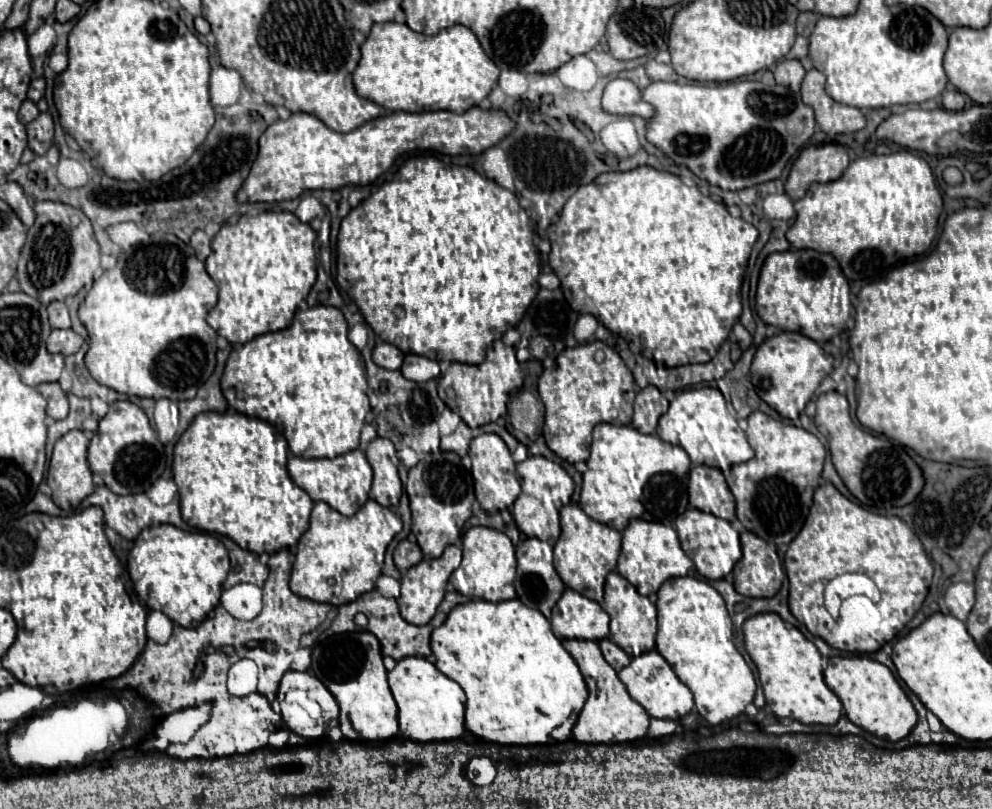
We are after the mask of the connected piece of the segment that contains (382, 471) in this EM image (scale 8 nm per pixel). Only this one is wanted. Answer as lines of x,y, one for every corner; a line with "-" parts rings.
374,437
366,447
368,463
374,471
370,499
384,507
396,507
402,495
402,483
398,477
398,455
390,439

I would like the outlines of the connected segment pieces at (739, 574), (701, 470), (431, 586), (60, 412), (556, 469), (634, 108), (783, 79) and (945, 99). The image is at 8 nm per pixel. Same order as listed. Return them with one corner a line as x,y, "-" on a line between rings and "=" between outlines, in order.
750,531
740,533
742,559
734,565
734,587
746,597
774,597
782,585
782,560
773,545
=
694,465
688,478
689,504
704,513
734,521
734,495
730,493
720,469
708,465
=
450,545
450,547
444,549
442,557
438,557
438,559
422,559
418,565
414,565
414,567
410,567
406,571
406,575
402,577
402,595
398,597
398,607
400,615
406,617
408,623
426,625
434,617
440,601
444,599
448,577
452,575
452,571
460,565
461,561
462,549
456,547
456,545
=
42,383
42,385
38,385
38,391
48,401
46,413
52,419
66,419
66,415
68,415
68,399
66,399
66,393
62,391
62,387
58,383
=
532,455
526,461
518,463
518,477
522,485
522,493
514,501
512,517
518,529
526,537
538,537
542,541
556,541
560,537
560,519
558,511
570,503
570,495
574,491
572,477
562,469
560,463
554,463
542,455
=
612,79
602,97
602,107
614,115
640,115
644,119
654,117
654,107
642,99
642,91
630,79
=
784,59
784,61
780,61
780,63
776,65
776,69
774,69
774,79
776,79
776,83
778,83
778,85
784,85
784,87
788,87
788,89
792,89
792,91
800,91
800,83
802,83
804,75
806,75
806,71
804,71
802,63
796,61
796,59
792,59
792,61
=
948,89
948,91
942,93
942,105
946,109
950,109
950,111
958,111
958,109
962,109
966,105
966,99
964,99
964,95
960,91

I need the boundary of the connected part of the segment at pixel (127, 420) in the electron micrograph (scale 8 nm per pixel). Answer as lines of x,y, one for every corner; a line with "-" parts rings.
114,401
110,405
88,445
90,471
98,473
116,495
144,493
162,475
162,455
164,447
150,427
146,413
130,401

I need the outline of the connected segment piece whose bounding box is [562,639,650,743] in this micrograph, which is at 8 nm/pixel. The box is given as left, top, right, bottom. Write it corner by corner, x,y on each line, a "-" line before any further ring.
566,639
562,645
578,663
578,667
584,675
584,681
588,685
588,691
590,691
586,705
578,717
578,723
574,725
574,733
572,733
574,739
580,743
626,743
626,741
642,739
648,733
650,715
644,711
644,707
640,703
636,703
628,695
626,685
622,685
616,671
602,657
598,643
596,641
580,641
580,639
568,641

